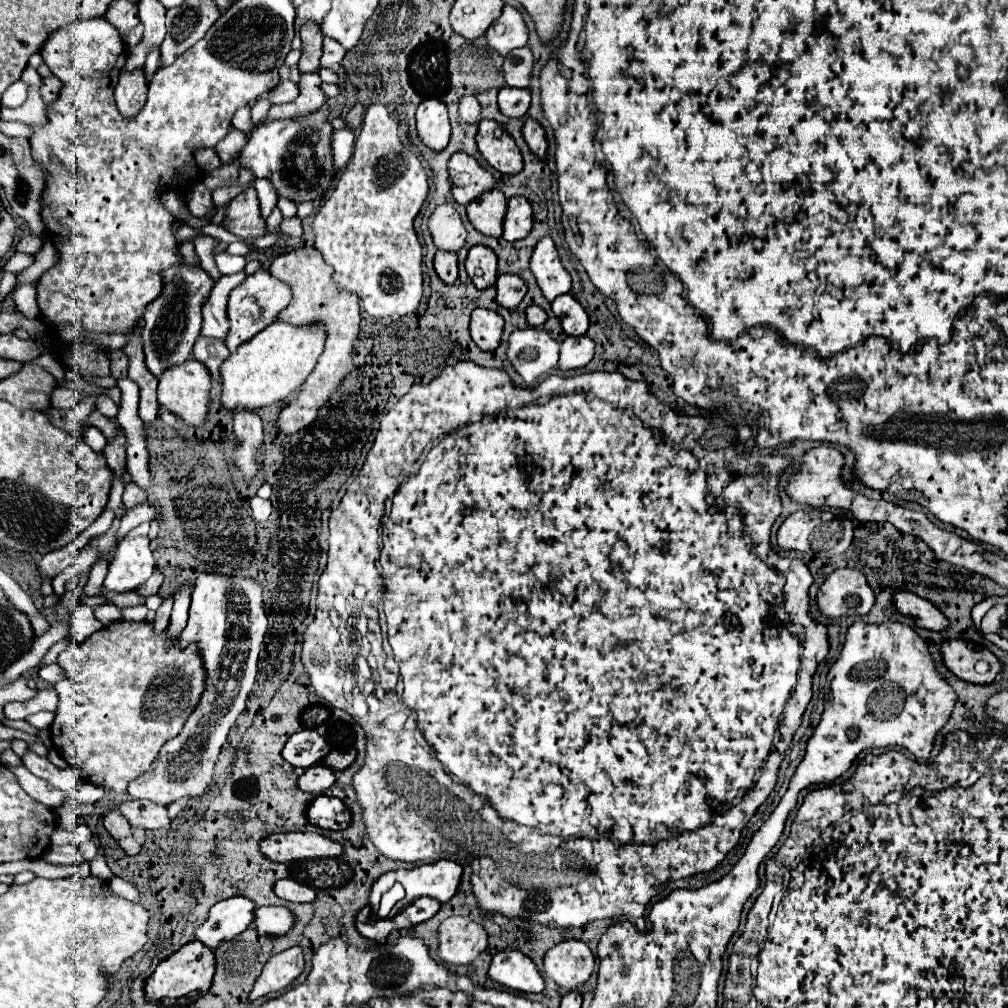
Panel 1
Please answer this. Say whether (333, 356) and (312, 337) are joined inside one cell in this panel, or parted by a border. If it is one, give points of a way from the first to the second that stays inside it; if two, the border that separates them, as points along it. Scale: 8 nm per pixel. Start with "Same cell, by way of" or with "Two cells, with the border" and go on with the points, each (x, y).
Two cells, with the border (277, 320), (282, 323), (288, 323), (288, 325), (295, 328), (305, 328), (307, 326), (322, 326), (324, 328), (325, 347), (323, 353), (304, 383)

